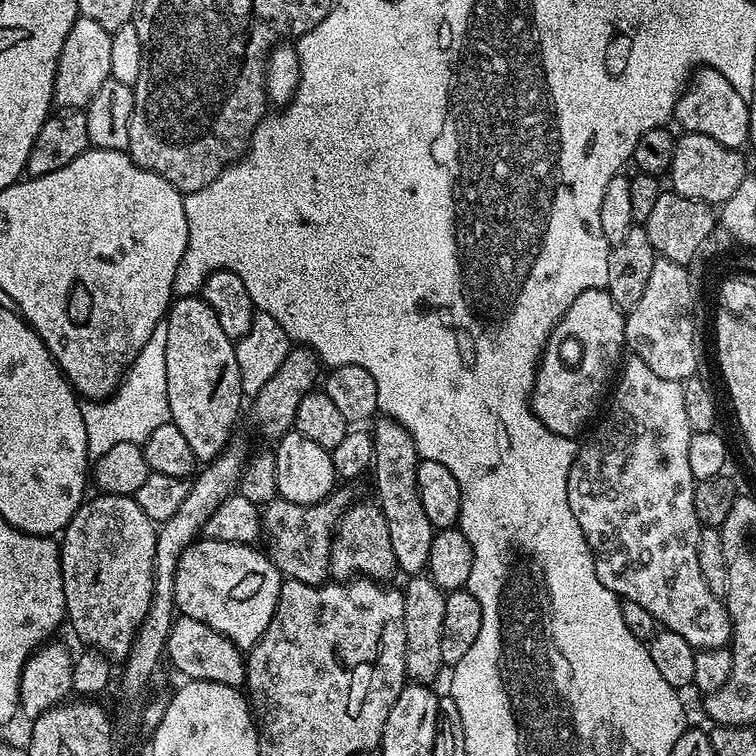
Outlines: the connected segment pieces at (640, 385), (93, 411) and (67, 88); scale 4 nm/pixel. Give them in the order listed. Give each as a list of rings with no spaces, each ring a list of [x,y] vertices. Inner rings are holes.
[[[635,358],[625,359],[622,364],[622,371],[614,384],[616,397],[604,416],[604,421],[596,428],[596,433],[589,438],[585,444],[579,445],[574,462],[570,466],[568,475],[568,497],[570,498],[570,510],[574,510],[574,518],[578,518],[578,526],[582,526],[582,534],[592,551],[594,566],[598,574],[598,582],[606,586],[614,595],[621,600],[638,602],[638,606],[650,610],[650,614],[657,622],[657,625],[674,630],[674,634],[682,634],[686,642],[697,650],[702,648],[723,648],[732,638],[732,620],[728,617],[728,605],[721,597],[716,596],[706,586],[706,578],[702,578],[702,569],[698,566],[698,538],[700,537],[701,523],[694,514],[694,490],[696,481],[690,474],[690,438],[692,427],[686,418],[686,398],[684,397],[684,385],[679,380],[661,378],[646,366],[646,362]]]
[[[166,327],[154,330],[150,342],[142,346],[132,367],[124,373],[120,387],[106,400],[88,400],[80,404],[82,422],[86,422],[86,446],[89,457],[106,454],[118,442],[140,444],[158,426],[169,423],[170,398],[166,398]]]
[[[77,15],[66,42],[62,42],[62,54],[58,58],[58,70],[54,78],[52,98],[55,107],[60,110],[84,110],[88,103],[98,94],[102,82],[112,79],[110,70],[110,42],[112,33],[94,22],[94,18]]]

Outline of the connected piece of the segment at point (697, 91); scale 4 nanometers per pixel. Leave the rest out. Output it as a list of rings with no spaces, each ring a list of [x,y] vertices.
[[[701,66],[692,73],[676,103],[674,120],[681,124],[684,132],[706,134],[727,148],[740,150],[748,143],[750,114],[747,99],[738,94],[738,90],[734,90],[734,86],[730,86],[730,82],[726,82],[726,78],[716,68]]]

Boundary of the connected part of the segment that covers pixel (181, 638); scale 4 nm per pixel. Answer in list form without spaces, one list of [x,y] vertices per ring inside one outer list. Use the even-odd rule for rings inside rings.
[[[177,615],[172,621],[166,660],[188,680],[209,680],[231,688],[240,688],[246,680],[246,656],[242,649],[218,630],[206,626],[206,622],[198,622],[198,618]]]

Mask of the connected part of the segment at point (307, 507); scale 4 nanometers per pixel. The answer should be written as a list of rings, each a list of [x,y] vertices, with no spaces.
[[[340,486],[317,504],[299,504],[274,499],[262,508],[262,532],[268,536],[267,555],[281,577],[307,584],[323,584],[329,579],[332,567],[332,538],[344,513],[352,507],[354,497],[348,486]]]

